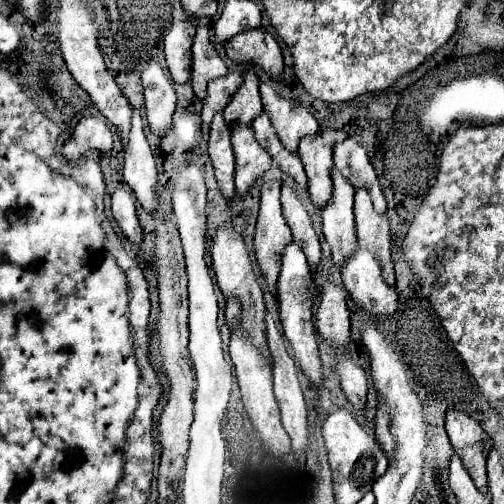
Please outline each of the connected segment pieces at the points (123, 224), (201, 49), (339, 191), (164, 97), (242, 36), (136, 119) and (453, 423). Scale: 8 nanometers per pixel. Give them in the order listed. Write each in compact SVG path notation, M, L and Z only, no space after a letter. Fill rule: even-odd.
M117 188L111 196L111 212L115 222L119 224L121 232L127 240L139 244L141 242L141 226L135 214L135 196L131 190Z
M199 26L193 40L193 74L191 74L191 86L195 96L203 100L207 80L225 76L225 72L227 72L227 66L209 40L209 28Z
M335 168L331 170L331 178L333 194L329 202L321 208L321 216L325 240L331 244L333 250L333 262L337 268L341 268L345 252L353 252L353 244L357 244L353 216L353 186Z
M149 58L141 72L141 80L149 128L155 134L165 134L175 112L175 90L171 76L165 74L165 66L157 58Z
M253 28L239 32L225 42L227 56L235 62L255 62L271 76L279 78L283 70L281 48L265 28Z
M133 108L131 114L131 132L125 146L125 164L123 164L123 180L129 184L129 188L135 192L139 204L147 212L155 212L157 208L157 168L153 152L145 140L143 124L139 110Z
M449 410L445 414L445 430L453 448L457 448L457 454L461 456L465 468L469 468L469 474L473 476L477 488L481 488L481 492L487 492L485 460L489 448L493 446L493 440L485 434L477 420L463 414L461 410Z

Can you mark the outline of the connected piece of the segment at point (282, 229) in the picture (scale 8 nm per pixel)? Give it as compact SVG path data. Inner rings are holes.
M269 178L261 184L261 206L255 228L257 264L271 294L275 294L277 272L281 268L281 248L285 248L285 244L289 244L291 240L291 230L281 214L279 188L279 178Z

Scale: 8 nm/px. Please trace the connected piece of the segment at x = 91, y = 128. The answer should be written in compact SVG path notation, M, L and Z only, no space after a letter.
M85 116L73 130L73 138L63 146L67 160L77 160L87 152L109 152L115 128L103 116Z

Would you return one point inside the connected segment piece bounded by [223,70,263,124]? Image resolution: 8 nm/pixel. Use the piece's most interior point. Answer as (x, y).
(245, 104)

